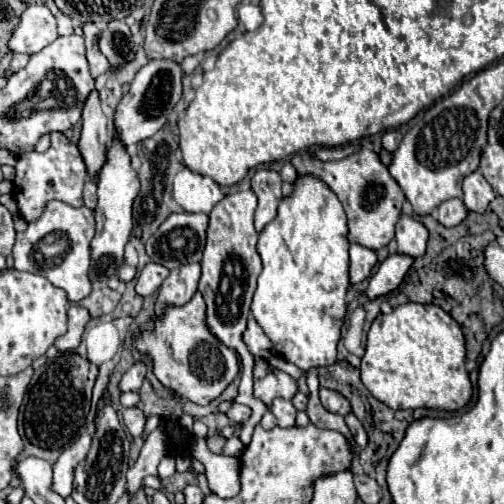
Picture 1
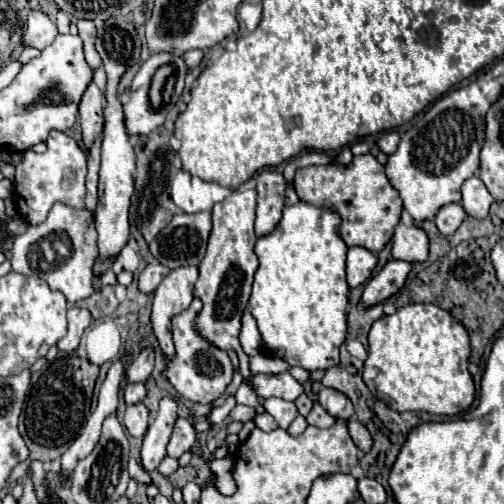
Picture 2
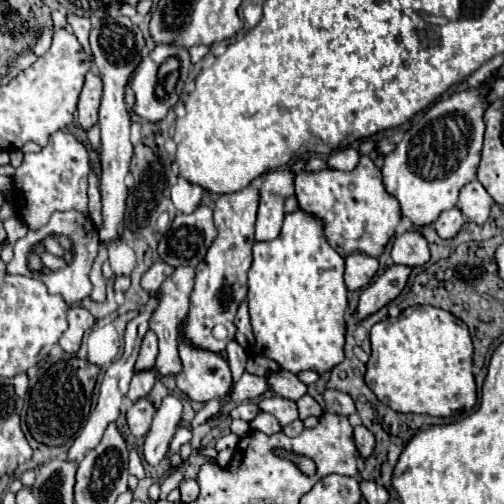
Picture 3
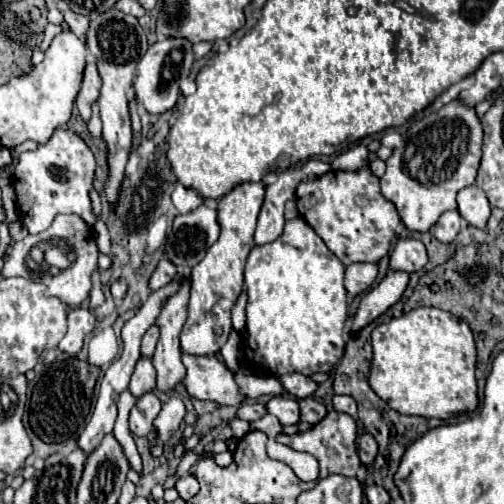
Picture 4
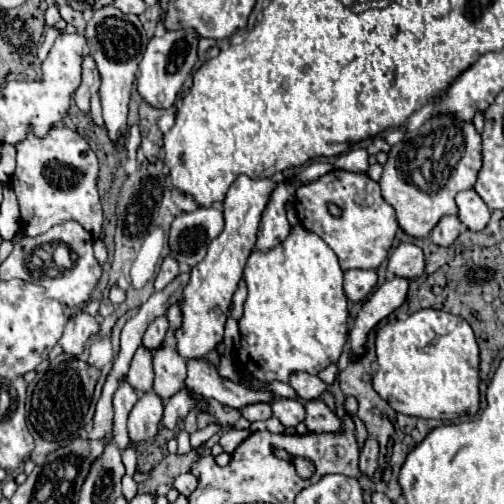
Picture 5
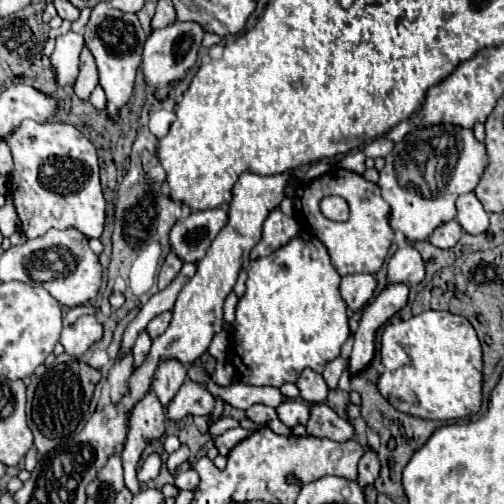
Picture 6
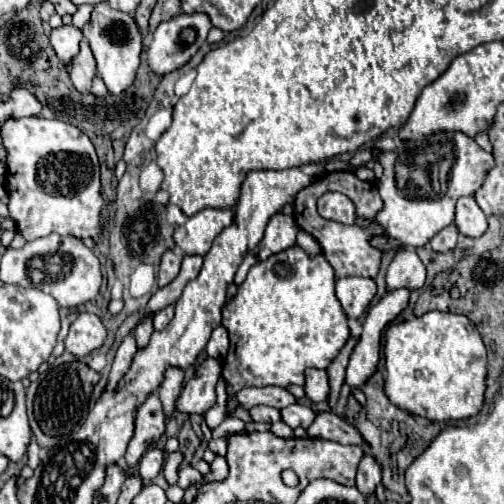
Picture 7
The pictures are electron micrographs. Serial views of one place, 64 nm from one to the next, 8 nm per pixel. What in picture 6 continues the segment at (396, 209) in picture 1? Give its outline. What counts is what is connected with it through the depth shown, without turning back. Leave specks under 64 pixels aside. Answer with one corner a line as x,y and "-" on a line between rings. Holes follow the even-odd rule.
334,168
324,176
302,184
294,194
294,218
296,222
314,238
318,238
330,254
330,260
340,276
348,274
376,274
388,254
394,232
388,224
390,206
382,200
380,188
368,180
364,180
356,172
348,172
344,168
-
338,194
350,204
350,220
348,222
332,222
322,216
320,200
324,196

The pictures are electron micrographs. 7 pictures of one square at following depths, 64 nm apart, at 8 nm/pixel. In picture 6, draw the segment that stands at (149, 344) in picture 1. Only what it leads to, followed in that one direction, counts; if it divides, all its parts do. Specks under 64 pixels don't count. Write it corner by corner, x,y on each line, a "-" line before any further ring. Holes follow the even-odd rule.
194,366
188,370
188,376
196,382
202,382
214,396
222,398
226,404
240,410
248,410
252,404
266,404
266,406
278,408
280,404
284,404
284,400
288,400
278,388
272,388
272,386
230,384
226,388
220,388
210,380
210,376
202,368
194,368

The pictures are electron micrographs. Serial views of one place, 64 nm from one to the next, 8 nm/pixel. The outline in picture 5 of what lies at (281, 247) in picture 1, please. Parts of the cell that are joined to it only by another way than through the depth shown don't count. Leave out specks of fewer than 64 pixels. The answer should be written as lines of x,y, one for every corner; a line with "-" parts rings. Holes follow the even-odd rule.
296,224
292,226
292,232
290,236
280,242
276,248
268,250
268,252
260,252
260,250
254,250
246,262
246,268
244,268
244,280
246,280
246,286
248,286
248,298
244,302
244,314
242,318
238,320
238,326
240,326
240,346
236,350
237,363
246,369
246,372
258,380
260,384
272,384
272,382
288,382
290,380
290,374
294,372
310,372
310,374
318,374
322,372
326,366
330,366
332,362
338,362
340,354
342,354
342,348
346,344
346,334
348,334
348,328
346,328
346,320
348,320
348,300
344,296
344,290
342,290
342,270
338,266
338,258
336,254
332,252
332,248
320,238
316,236
314,232
306,230
302,224

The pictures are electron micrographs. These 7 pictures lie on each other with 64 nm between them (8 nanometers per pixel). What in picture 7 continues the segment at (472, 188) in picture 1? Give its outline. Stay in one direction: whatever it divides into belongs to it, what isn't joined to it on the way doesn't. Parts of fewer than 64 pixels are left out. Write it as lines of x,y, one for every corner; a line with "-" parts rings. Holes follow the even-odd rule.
474,196
468,198
460,198
456,204
456,220
454,220
458,232
462,236
470,236
470,238
478,238
486,232
488,224
486,224
486,216
480,210
480,206
476,204

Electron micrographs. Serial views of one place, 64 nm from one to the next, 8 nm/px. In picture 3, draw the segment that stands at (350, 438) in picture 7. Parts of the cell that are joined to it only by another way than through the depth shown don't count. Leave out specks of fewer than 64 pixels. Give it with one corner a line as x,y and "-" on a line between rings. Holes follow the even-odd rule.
308,394
302,396
300,400
296,400
296,404
298,404
298,410
300,410
300,420
306,420
310,416
316,416
316,418
322,416
322,406

